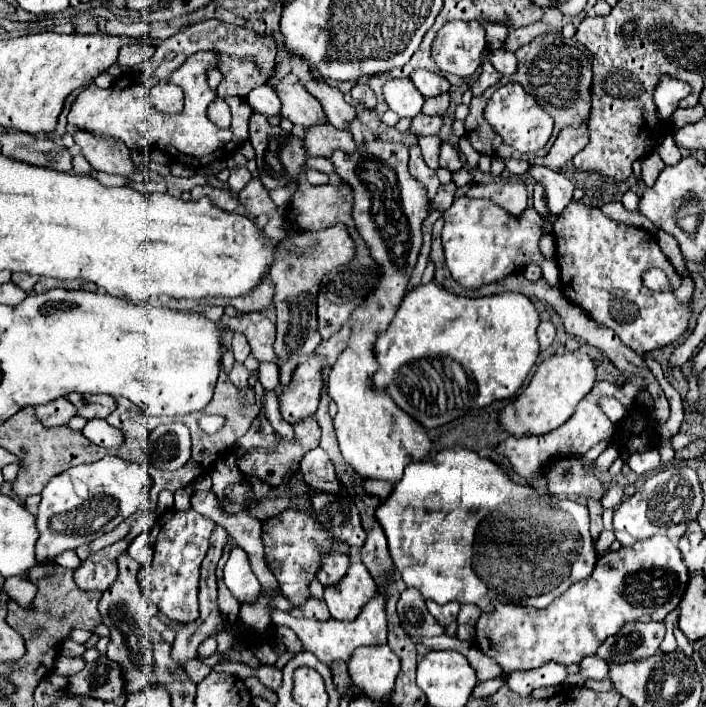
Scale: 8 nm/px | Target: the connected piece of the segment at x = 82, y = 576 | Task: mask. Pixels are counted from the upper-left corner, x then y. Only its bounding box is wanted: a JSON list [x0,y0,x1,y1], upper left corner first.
[74,541,128,591]

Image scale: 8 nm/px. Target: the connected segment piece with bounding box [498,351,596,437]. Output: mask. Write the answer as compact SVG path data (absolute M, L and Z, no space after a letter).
M564 351L562 355L552 355L538 365L528 387L500 411L500 417L498 417L500 425L514 437L544 435L560 427L572 417L572 413L576 411L576 405L580 403L582 397L588 395L594 383L596 383L596 365L586 353Z

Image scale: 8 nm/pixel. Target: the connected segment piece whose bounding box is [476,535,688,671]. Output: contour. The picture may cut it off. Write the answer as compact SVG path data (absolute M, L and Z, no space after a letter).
M662 535L650 539L640 539L630 547L620 547L618 551L606 551L598 557L596 569L588 579L570 585L560 597L556 597L548 607L520 607L498 603L492 613L482 613L476 623L476 647L492 657L504 671L530 671L544 663L556 661L560 665L578 663L586 655L594 655L596 649L612 635L616 635L624 623L634 621L662 621L672 609L678 607L688 585L688 569L682 561L680 549L674 541Z

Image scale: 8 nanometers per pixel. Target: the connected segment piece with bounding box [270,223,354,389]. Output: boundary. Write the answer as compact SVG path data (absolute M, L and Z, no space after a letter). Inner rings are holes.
M342 223L316 233L300 233L286 241L280 241L276 259L270 269L270 277L276 285L274 307L278 315L276 319L278 333L276 333L274 353L278 355L280 389L290 383L292 373L298 367L300 355L310 355L322 341L318 333L318 319L316 319L316 291L322 275L332 267L350 263L352 257L354 257L354 243ZM290 247L294 247L296 251L290 251Z

